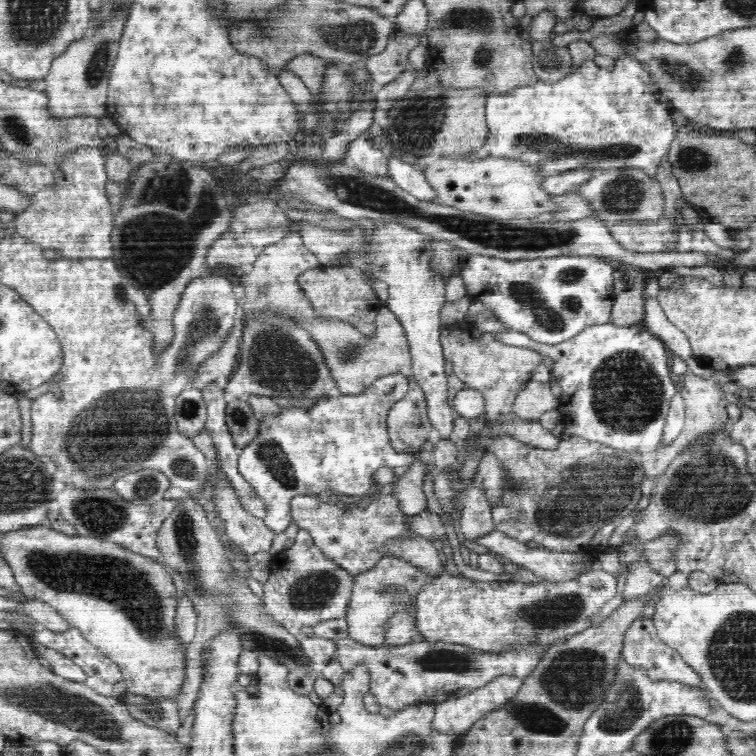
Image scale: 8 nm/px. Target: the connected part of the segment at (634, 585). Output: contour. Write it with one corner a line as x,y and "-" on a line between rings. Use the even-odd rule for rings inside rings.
645,557
640,558
636,566
629,567
627,572
626,584
622,592
624,600
642,597
654,591
658,586
667,582
668,577
662,577
652,569

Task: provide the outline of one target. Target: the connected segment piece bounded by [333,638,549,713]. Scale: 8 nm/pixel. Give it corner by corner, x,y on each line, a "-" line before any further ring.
344,638
333,640
336,644
336,658
340,661
345,673
360,663
366,663
370,673
369,692
378,699
383,707
394,710
394,713
406,710
410,706
432,703
436,691
450,692
459,689
480,689
488,682
499,677
515,677
524,681
528,674
538,666
547,647
531,646
517,649
504,649
500,653
486,653
465,644
452,642
429,642
415,639
411,644
400,647
368,647

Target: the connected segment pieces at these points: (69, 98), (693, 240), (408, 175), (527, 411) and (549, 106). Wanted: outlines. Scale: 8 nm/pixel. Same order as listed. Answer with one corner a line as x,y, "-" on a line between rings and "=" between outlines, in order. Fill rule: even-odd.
122,8
114,16
110,16
104,24
98,28
87,28
82,38
76,38
68,44
67,49
51,62
49,73
45,76
46,91
49,92
49,112
53,118
66,119
74,118
76,115
92,115
101,119
107,116
108,108
108,79
111,73
113,62
116,60
119,51
119,42
122,38
122,30
128,18
128,8
=
696,209
698,215
701,217
700,224
698,226
684,226
682,224
679,231
679,240
676,242
676,248
674,250
678,252
690,252
696,251
702,253
702,255
710,255
712,262
718,260
733,261
737,256
731,249
724,249
714,243
704,233
704,224
710,222
706,216
703,216
703,212
700,209
=
397,153
388,158
388,171
391,179
406,192
428,202
436,202
437,192
426,181
423,169
416,164
406,164
=
530,380
522,392
517,394
514,413
526,421
538,421
549,410
556,409
559,400
550,389
550,382
542,383
=
622,55
612,69
599,67
594,60
587,60
557,82
539,80
537,84
522,86
510,93
490,93
485,106
489,134
484,146
469,154
467,159
476,162
488,156
500,156
522,160
538,168
544,178
576,168
590,168
594,171
638,168
655,178
676,136
672,110
657,102
653,96
656,92
661,93
639,62
632,56

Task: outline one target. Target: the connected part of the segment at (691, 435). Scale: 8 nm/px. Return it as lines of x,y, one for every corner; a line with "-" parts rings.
690,372
685,373
682,377
683,382
679,386
681,387
680,394
683,396
685,402
685,423
683,429
671,443
668,443
666,446
660,445
654,451
654,460
644,462
644,470
646,470
645,478
652,479
654,482
667,469
672,458
684,449
687,449
696,438
703,437
708,433
716,433
716,430
722,430
724,426
731,424
726,413
726,406
728,404
726,403
725,392
716,383

